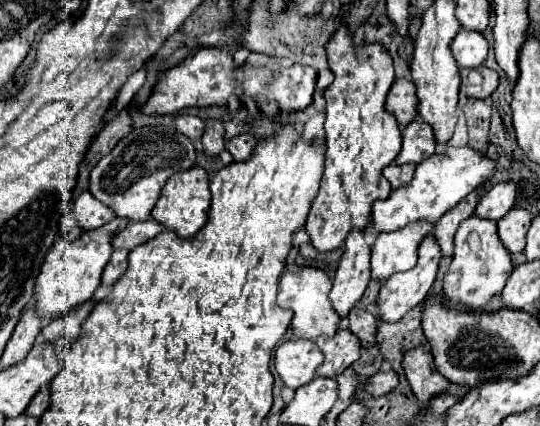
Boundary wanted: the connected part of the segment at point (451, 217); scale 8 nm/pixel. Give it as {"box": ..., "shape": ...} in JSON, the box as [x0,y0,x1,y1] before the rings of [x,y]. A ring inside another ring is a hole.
{"box":[433,190,477,258],"shape":[[[477,190],[471,192],[467,198],[463,198],[441,220],[435,222],[433,236],[437,238],[437,244],[441,246],[441,254],[443,256],[447,256],[447,258],[453,256],[453,238],[455,238],[455,232],[457,232],[459,224],[473,214],[475,206],[477,206]]]}

